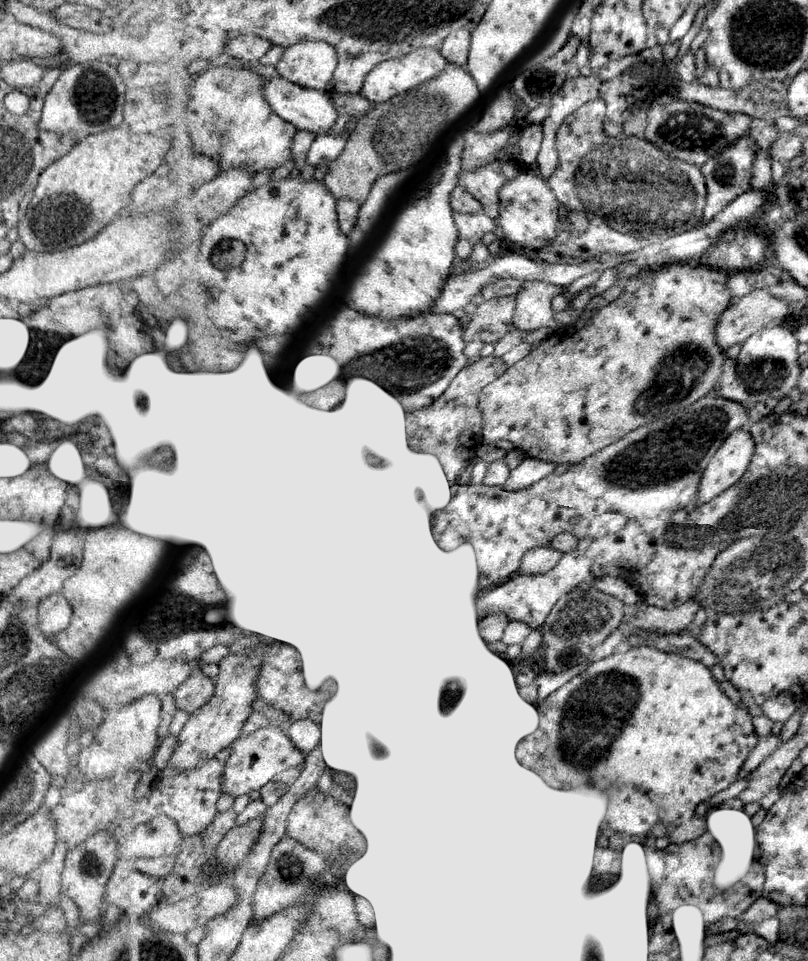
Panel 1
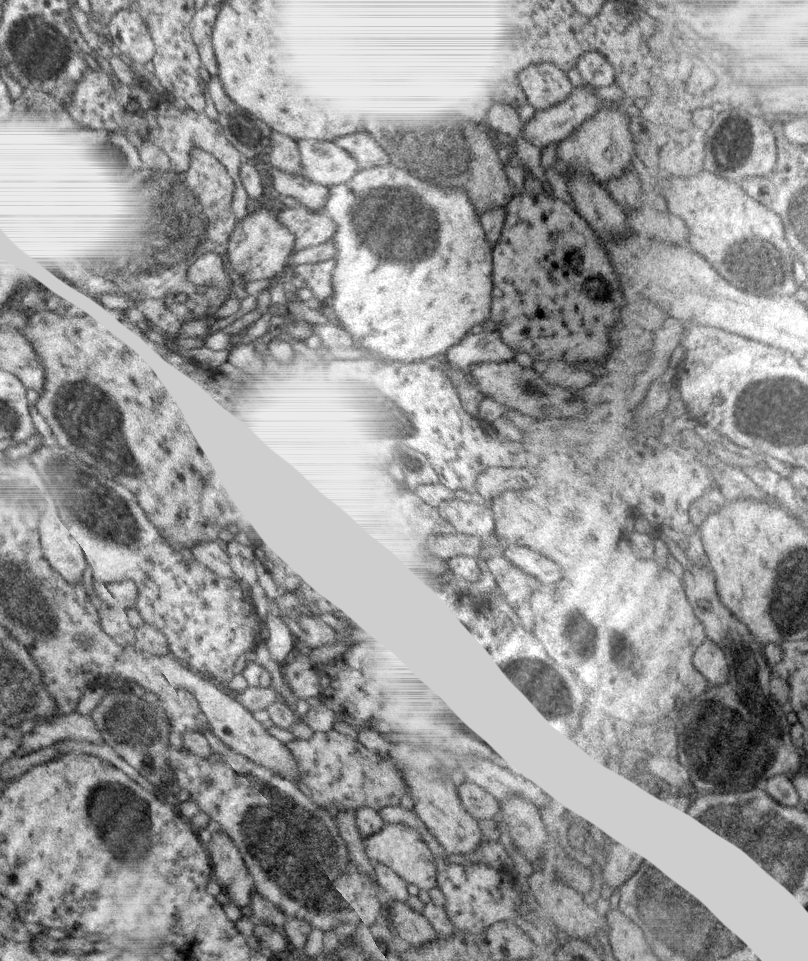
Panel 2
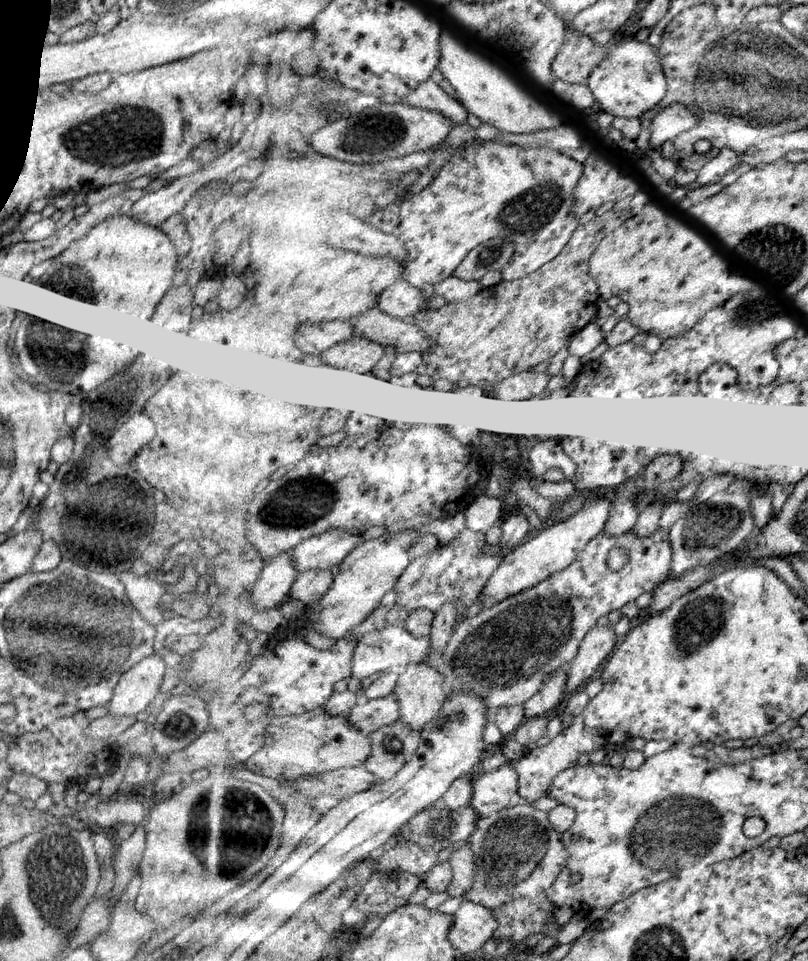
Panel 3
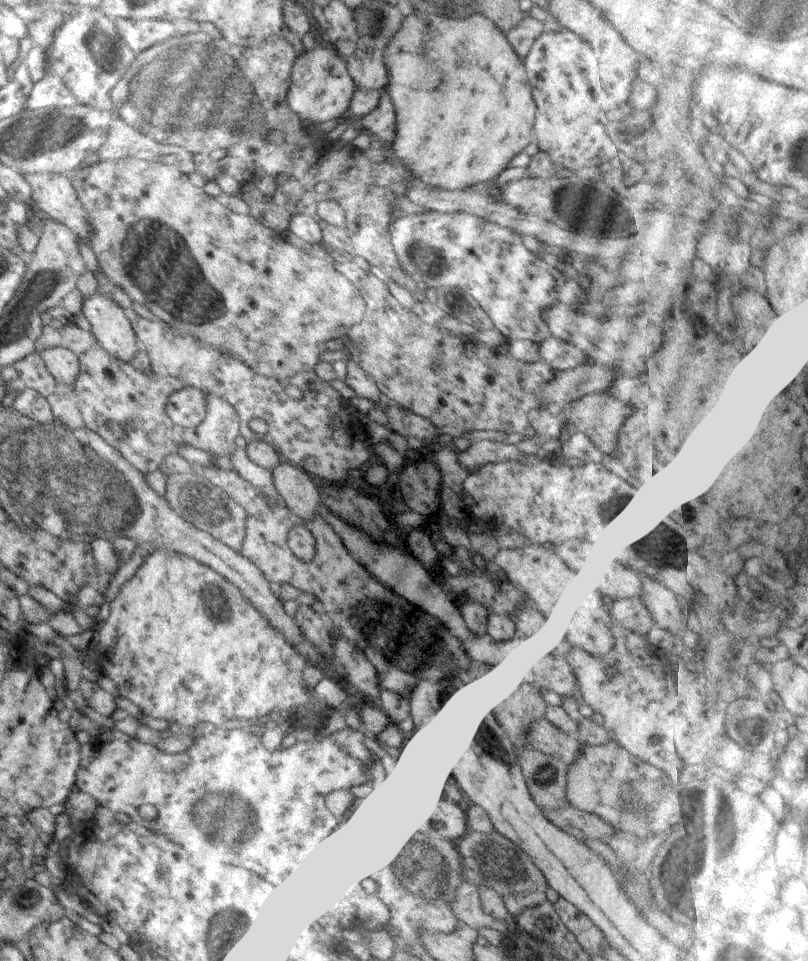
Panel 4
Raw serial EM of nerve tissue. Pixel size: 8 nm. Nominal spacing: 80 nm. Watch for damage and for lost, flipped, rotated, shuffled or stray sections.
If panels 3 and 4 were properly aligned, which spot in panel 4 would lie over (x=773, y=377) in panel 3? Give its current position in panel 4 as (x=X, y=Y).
(x=171, y=417)

